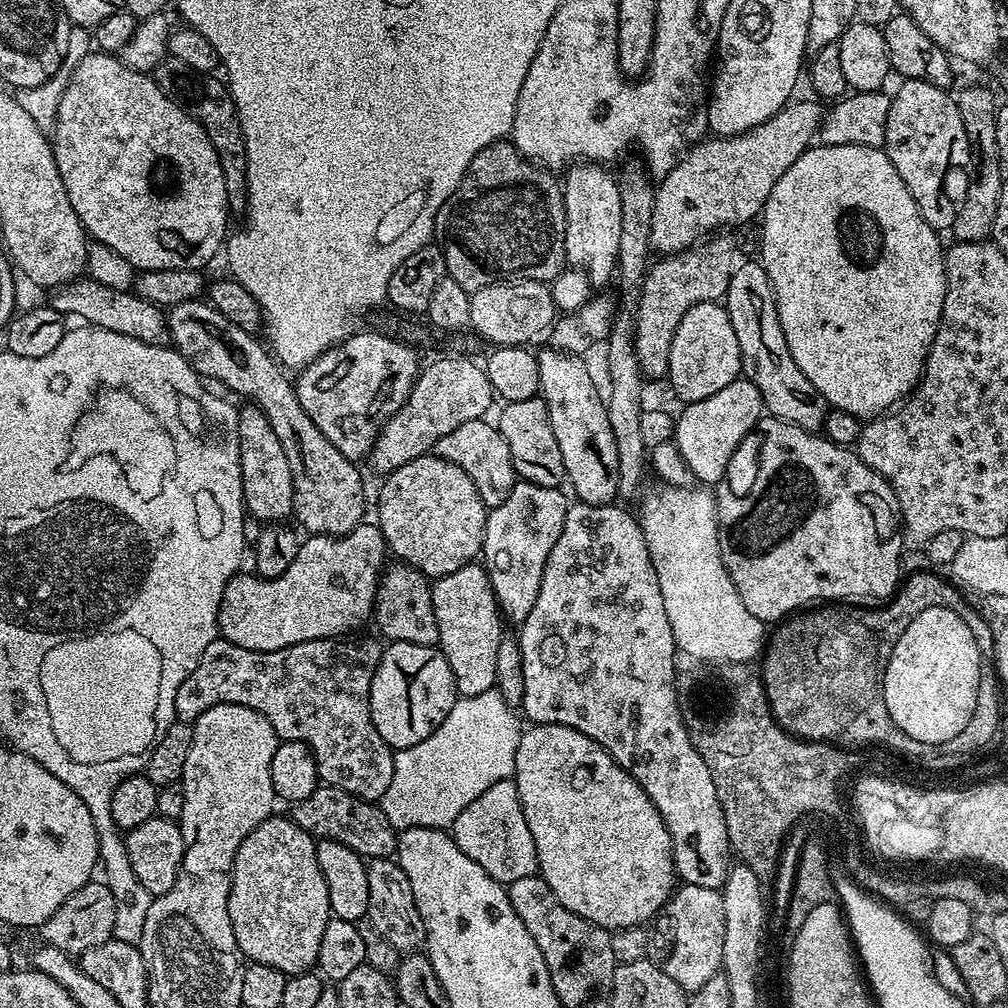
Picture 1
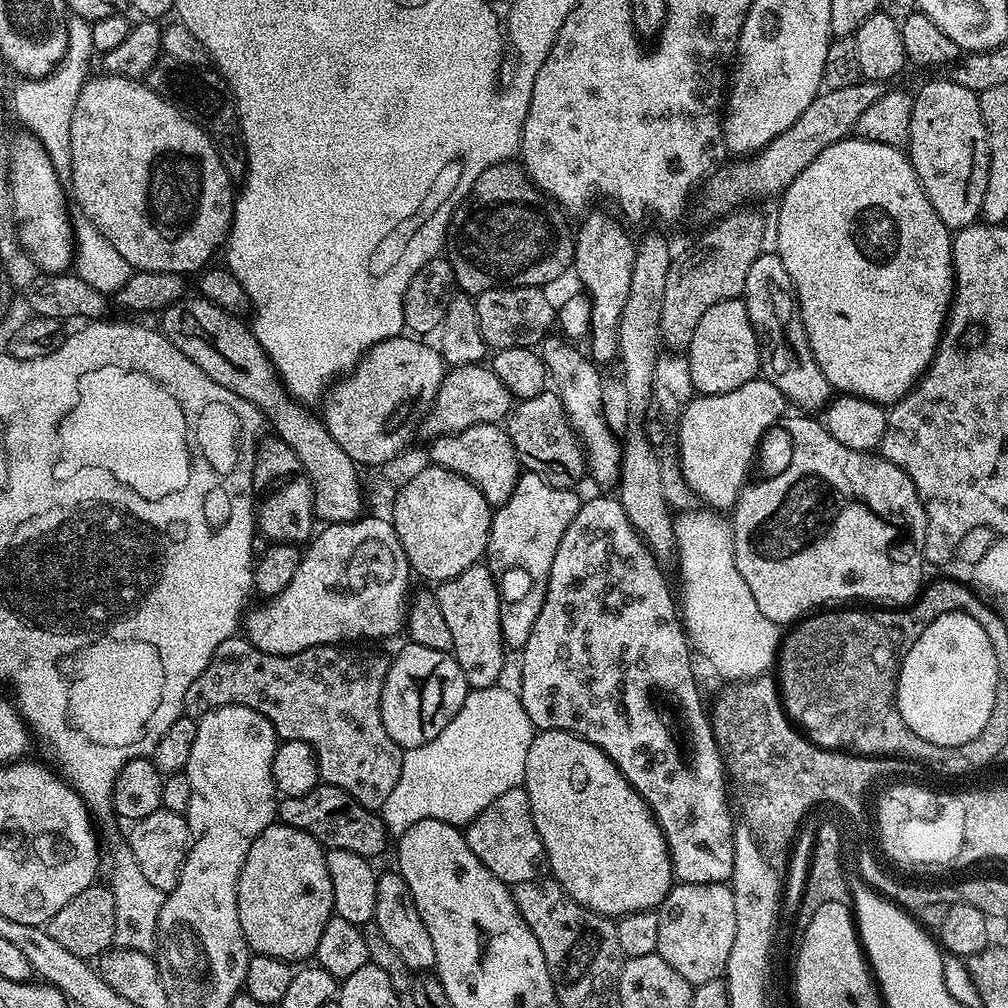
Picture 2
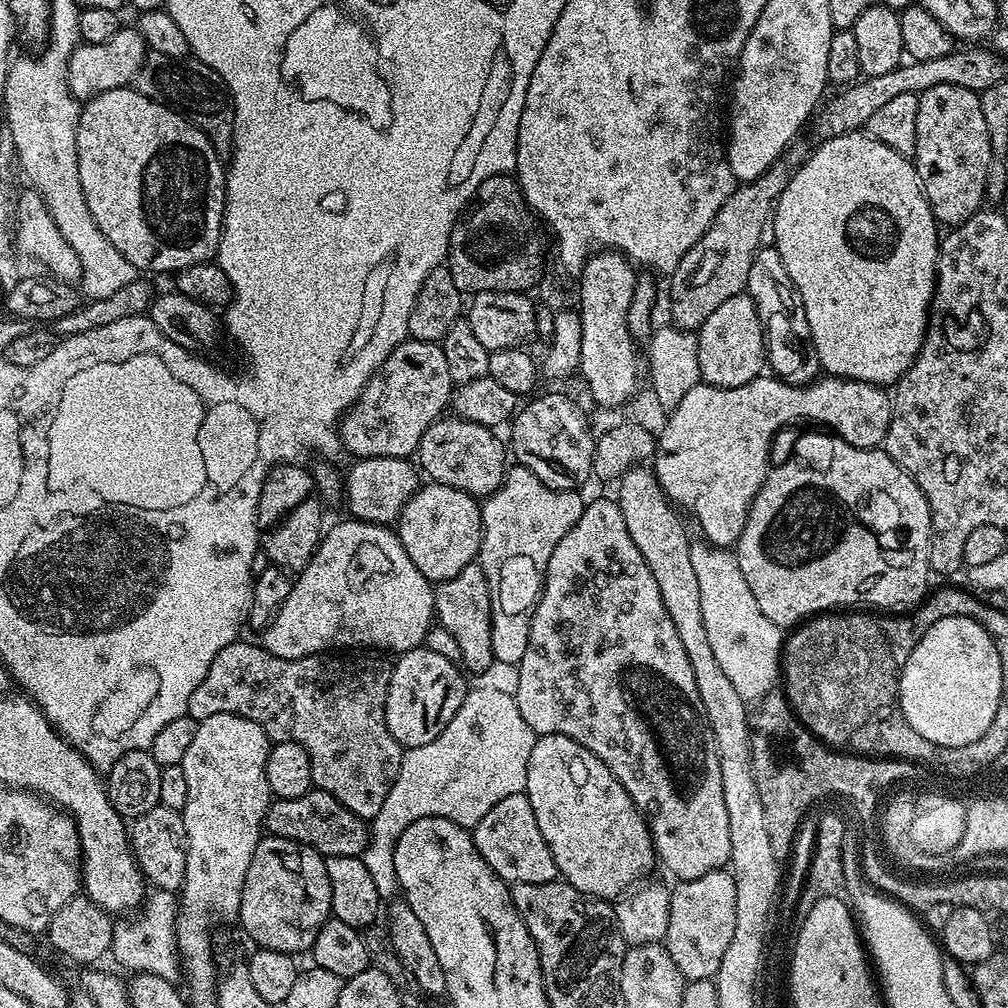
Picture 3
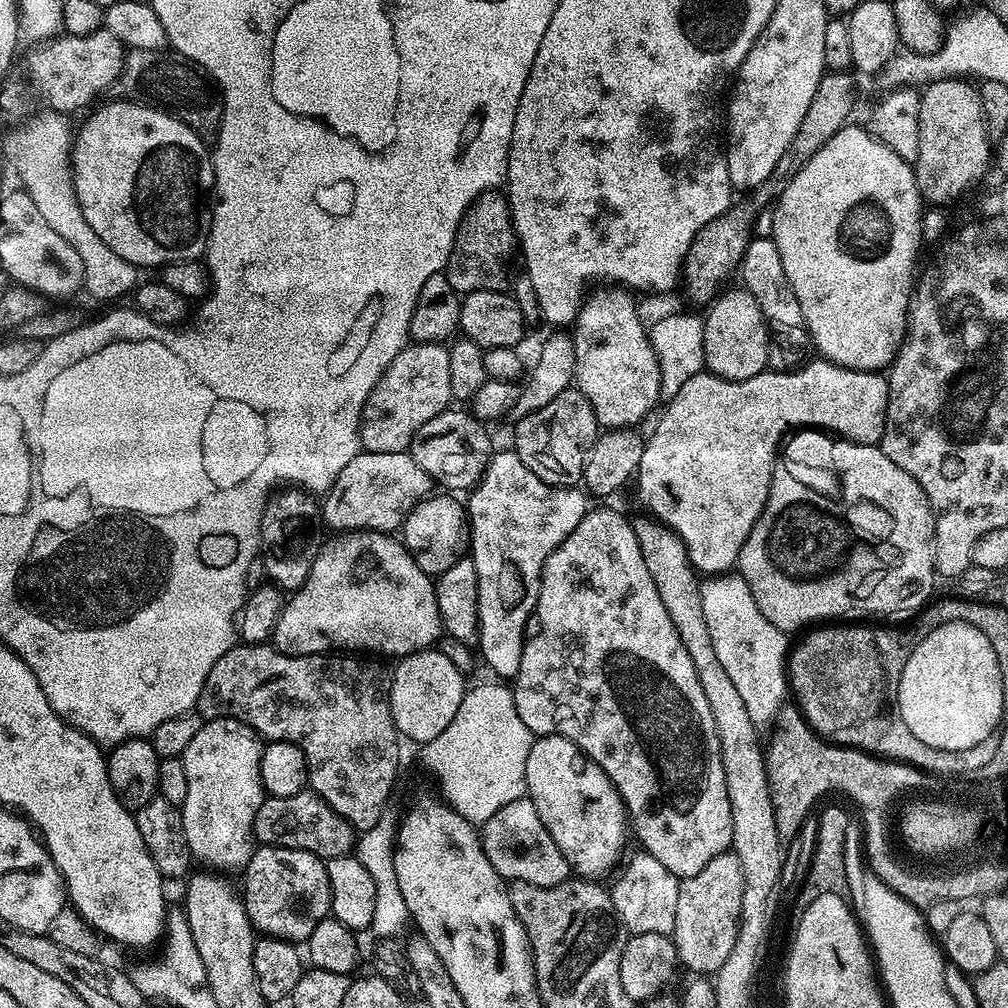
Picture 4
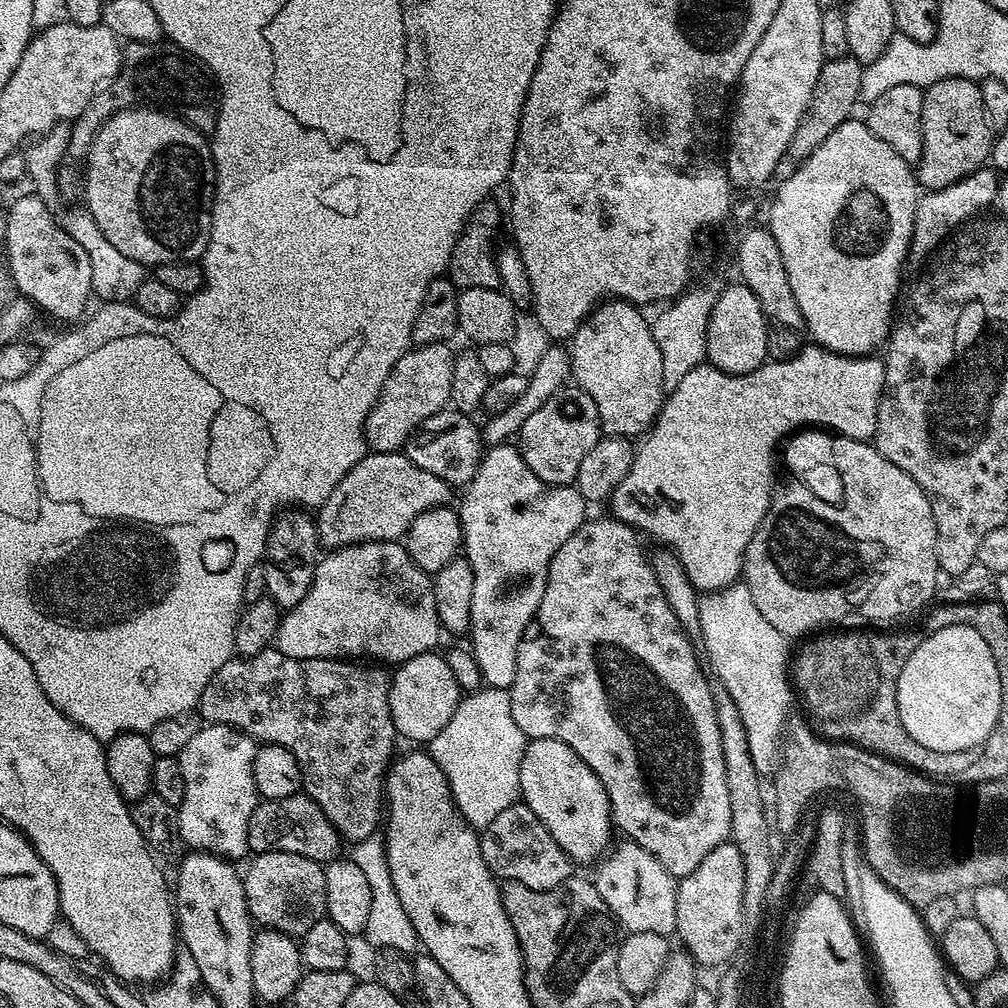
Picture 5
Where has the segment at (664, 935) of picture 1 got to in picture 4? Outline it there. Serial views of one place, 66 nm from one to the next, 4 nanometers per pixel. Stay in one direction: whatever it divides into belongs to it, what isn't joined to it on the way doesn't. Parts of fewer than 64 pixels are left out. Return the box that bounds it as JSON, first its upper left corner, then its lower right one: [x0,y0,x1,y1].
[672,850,742,974]

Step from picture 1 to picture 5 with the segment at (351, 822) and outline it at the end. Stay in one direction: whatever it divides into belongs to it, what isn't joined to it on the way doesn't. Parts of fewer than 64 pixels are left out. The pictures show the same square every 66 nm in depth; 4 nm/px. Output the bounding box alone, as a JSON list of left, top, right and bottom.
[252,794,342,866]

